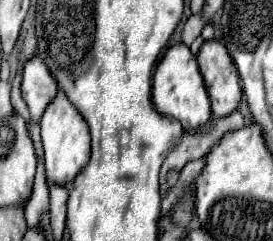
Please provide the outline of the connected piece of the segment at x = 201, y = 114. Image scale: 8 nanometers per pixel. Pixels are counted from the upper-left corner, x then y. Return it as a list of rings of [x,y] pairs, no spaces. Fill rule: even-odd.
[[[185,44],[171,46],[161,58],[161,62],[157,64],[153,74],[153,104],[161,114],[179,120],[183,128],[191,128],[191,130],[203,126],[211,118],[209,96],[203,78],[199,74],[197,60]]]

